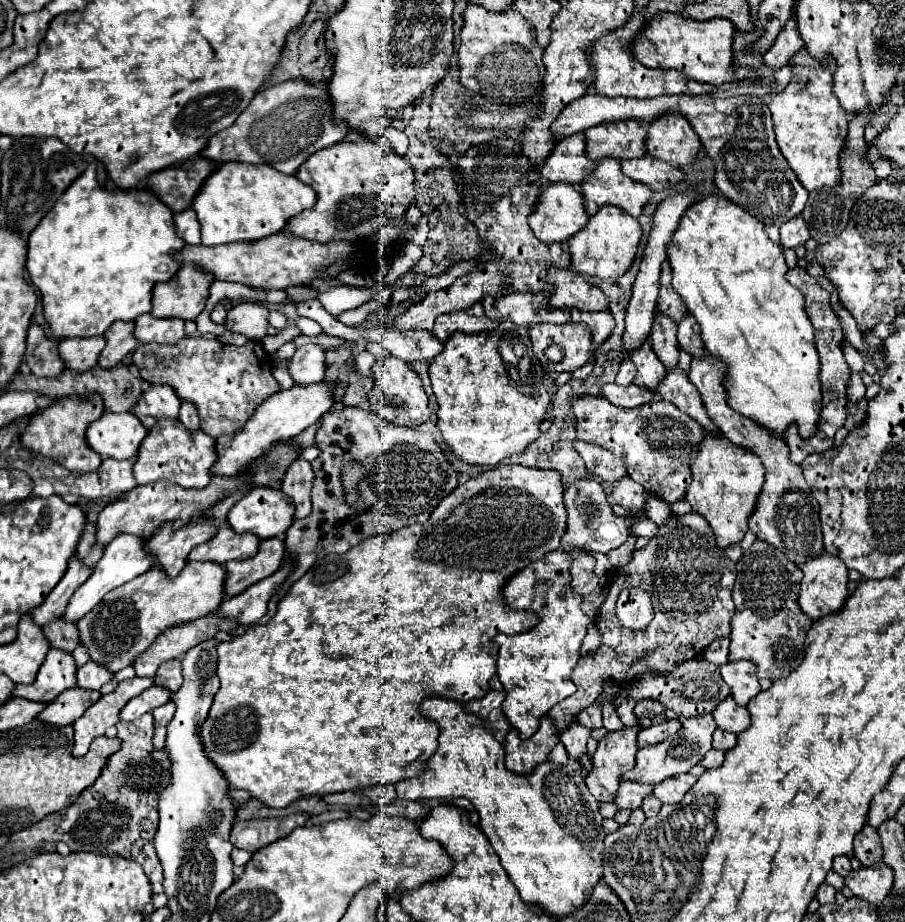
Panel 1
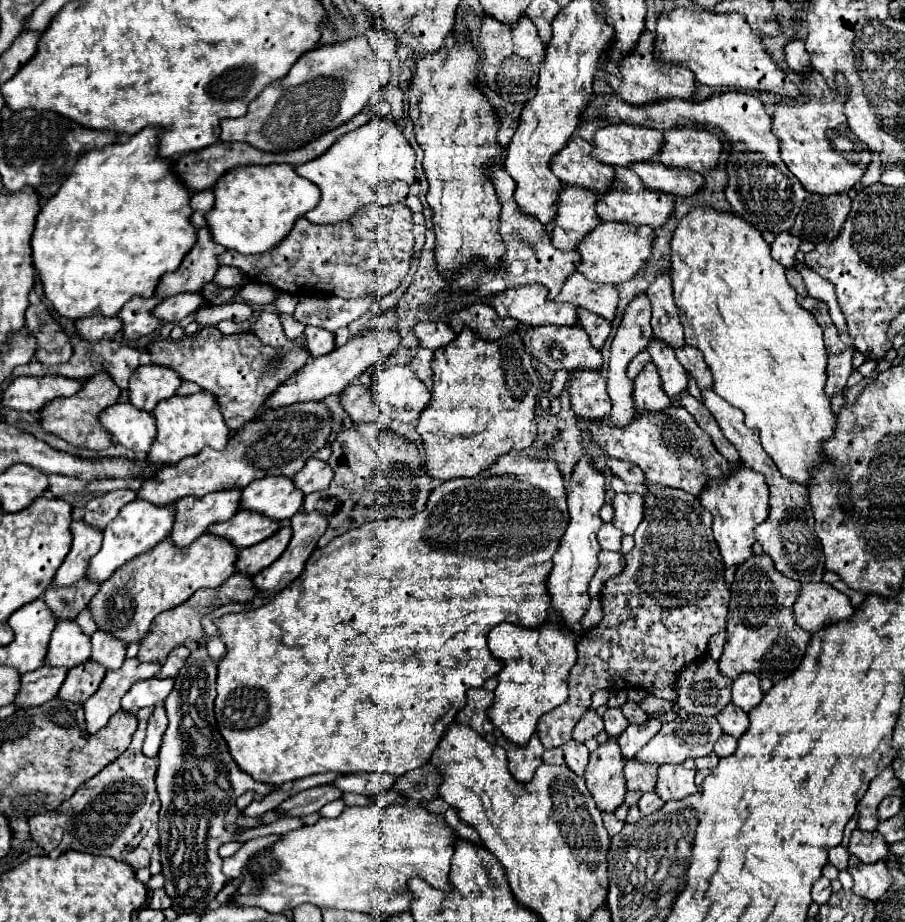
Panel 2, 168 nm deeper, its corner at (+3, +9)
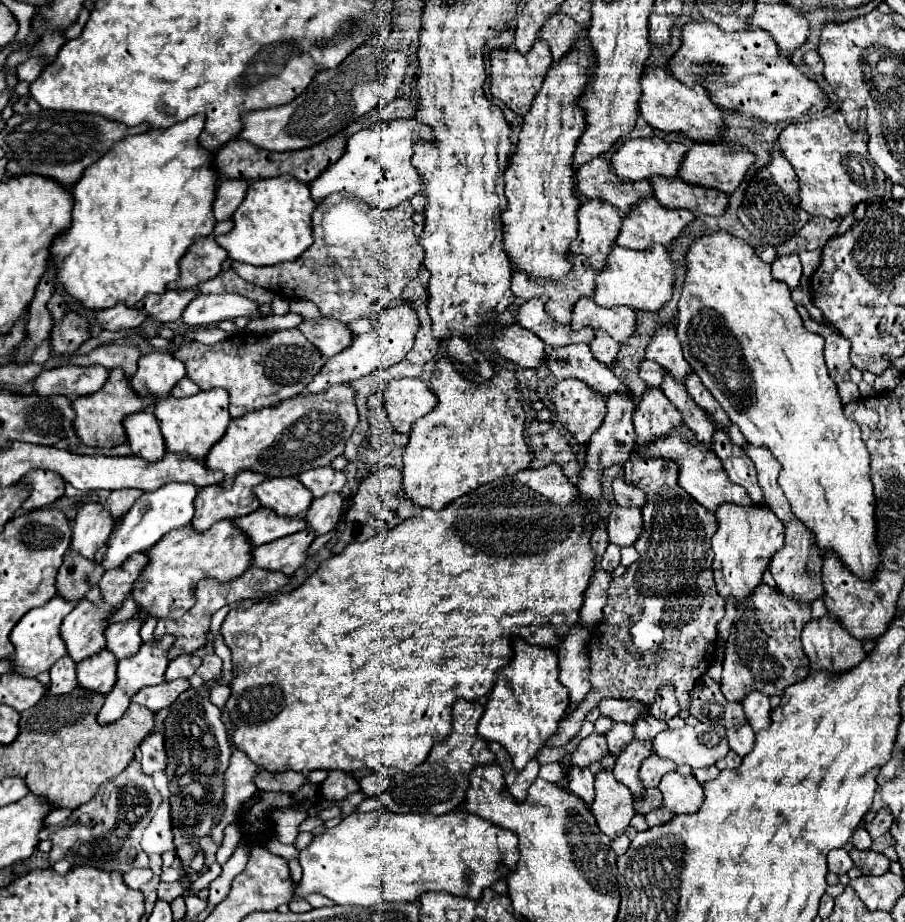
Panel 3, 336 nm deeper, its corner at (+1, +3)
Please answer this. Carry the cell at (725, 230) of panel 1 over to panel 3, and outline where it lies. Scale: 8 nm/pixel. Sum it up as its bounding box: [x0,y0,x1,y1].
[676,232,880,578]

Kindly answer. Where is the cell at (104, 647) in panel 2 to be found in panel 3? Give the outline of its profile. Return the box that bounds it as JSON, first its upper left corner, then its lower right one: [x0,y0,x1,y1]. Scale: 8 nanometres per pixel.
[104,616,142,660]

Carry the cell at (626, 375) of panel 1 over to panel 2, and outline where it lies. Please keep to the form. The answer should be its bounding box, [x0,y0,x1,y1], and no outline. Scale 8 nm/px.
[628,350,650,378]

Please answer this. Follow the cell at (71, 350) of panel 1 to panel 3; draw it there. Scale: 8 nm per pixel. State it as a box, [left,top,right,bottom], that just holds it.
[96,304,146,332]

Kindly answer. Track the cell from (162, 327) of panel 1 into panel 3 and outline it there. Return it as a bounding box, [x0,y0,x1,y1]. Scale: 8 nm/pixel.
[182,292,260,328]

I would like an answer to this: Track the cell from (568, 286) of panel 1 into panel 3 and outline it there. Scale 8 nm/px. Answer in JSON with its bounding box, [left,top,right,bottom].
[572,296,636,342]

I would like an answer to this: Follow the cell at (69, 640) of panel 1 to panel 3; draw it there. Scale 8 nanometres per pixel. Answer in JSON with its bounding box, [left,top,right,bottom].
[56,550,104,604]

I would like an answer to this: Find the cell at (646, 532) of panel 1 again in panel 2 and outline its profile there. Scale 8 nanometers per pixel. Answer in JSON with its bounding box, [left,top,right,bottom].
[612,494,644,534]

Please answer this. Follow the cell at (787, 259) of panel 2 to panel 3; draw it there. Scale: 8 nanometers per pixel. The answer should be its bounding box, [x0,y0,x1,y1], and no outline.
[772,254,802,288]

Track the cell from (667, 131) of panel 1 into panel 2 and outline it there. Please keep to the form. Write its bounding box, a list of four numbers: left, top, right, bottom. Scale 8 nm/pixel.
[658,128,722,174]

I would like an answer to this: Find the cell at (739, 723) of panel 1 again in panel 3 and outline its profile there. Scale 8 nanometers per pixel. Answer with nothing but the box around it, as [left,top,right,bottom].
[726,724,754,756]

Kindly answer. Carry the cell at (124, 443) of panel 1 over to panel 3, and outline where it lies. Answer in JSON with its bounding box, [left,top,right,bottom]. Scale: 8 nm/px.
[122,410,166,462]

